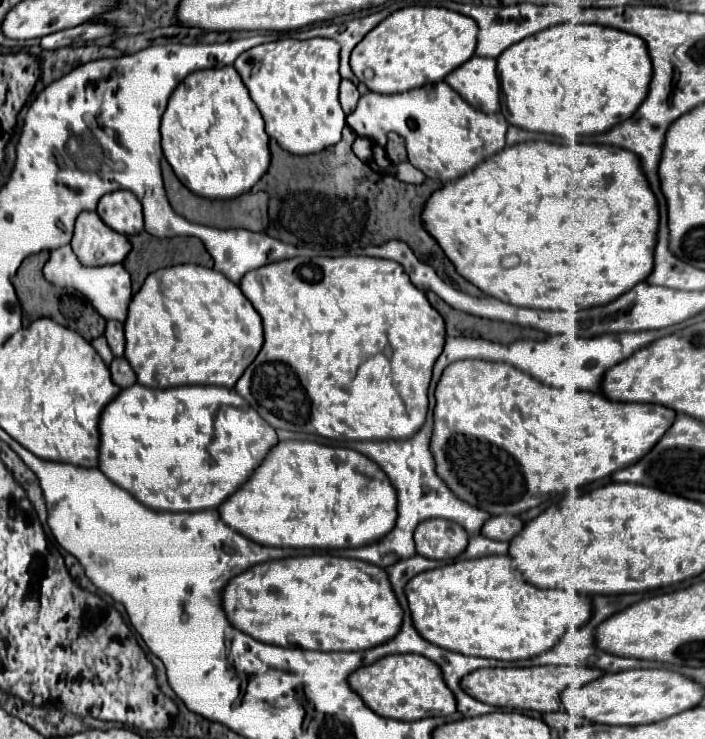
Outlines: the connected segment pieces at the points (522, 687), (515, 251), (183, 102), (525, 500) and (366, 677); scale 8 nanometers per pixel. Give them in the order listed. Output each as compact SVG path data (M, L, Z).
M510 667L510 669L478 669L462 679L462 689L468 695L476 697L482 703L504 707L504 709L520 709L520 711L562 711L562 691L566 687L582 687L592 683L604 675L602 669L596 667Z
M526 141L512 147L504 147L500 153L490 157L488 161L482 161L472 173L466 173L466 177L460 177L458 181L452 181L450 185L444 185L438 189L426 203L422 221L426 231L436 237L438 245L444 249L446 257L454 263L456 271L468 279L472 285L476 285L486 295L492 295L500 301L506 301L510 305L518 307L532 307L532 309L562 309L576 313L580 309L586 309L590 305L606 305L614 301L614 297L620 297L622 293L630 291L638 281L646 279L646 273L650 273L654 265L654 245L658 237L658 201L654 193L650 191L648 179L642 171L642 165L634 153L628 149L618 149L614 145L584 145L570 141L566 145L546 143L546 141Z
M234 67L202 69L190 73L172 93L162 115L162 149L166 161L172 165L176 177L196 195L206 199L234 199L248 193L268 171L270 145L264 131L264 119L258 107L250 101L248 89Z
M466 359L466 361L456 361L454 365L448 365L442 373L442 379L436 387L436 409L434 409L434 435L432 435L432 443L430 449L434 453L434 461L436 461L436 473L446 481L446 485L466 503L480 507L484 511L488 511L490 515L502 515L502 513L512 513L512 515L520 515L544 501L548 501L552 495L570 491L570 489L578 489L586 483L592 483L596 479L608 477L620 469L624 469L626 465L634 465L636 461L640 461L662 437L664 433L670 429L670 425L674 423L676 411L672 411L670 407L664 405L654 405L654 403L618 403L618 401L610 401L608 397L604 397L602 393L588 393L588 391L578 391L578 389L558 389L558 387L550 387L544 385L540 381L536 381L534 377L530 377L528 373L508 365L508 363L492 363L492 361L482 361L482 359Z
M388 655L378 659L372 665L356 669L350 675L350 687L374 713L390 719L416 721L456 713L456 697L446 687L440 667L434 661L426 661L422 655Z

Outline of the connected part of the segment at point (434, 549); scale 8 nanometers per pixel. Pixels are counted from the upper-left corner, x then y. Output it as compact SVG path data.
M428 519L418 525L414 541L418 555L448 561L456 559L468 547L468 533L458 523L446 519Z

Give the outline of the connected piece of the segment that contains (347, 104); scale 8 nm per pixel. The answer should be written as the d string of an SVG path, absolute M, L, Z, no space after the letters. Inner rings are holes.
M342 79L342 83L340 83L340 103L342 103L342 109L344 109L346 115L356 109L358 97L360 97L360 93L358 93L356 85L348 79Z

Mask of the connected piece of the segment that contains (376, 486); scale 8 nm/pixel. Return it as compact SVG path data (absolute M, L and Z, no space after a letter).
M280 441L270 451L270 457L266 457L266 461L262 461L262 465L254 471L254 477L250 477L250 481L246 481L246 485L242 485L242 489L238 489L238 493L234 493L234 497L228 497L218 507L218 511L220 511L222 521L226 521L226 525L230 525L234 531L242 533L244 537L248 537L260 545L294 547L294 549L346 549L346 547L372 545L372 543L378 543L382 537L386 537L396 527L396 519L398 519L396 507L398 507L398 495L396 495L396 489L392 487L388 475L366 455L362 455L354 449L348 449L348 447L332 447L332 445L312 443L312 441Z

